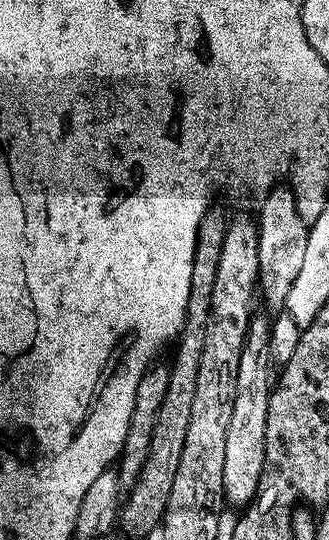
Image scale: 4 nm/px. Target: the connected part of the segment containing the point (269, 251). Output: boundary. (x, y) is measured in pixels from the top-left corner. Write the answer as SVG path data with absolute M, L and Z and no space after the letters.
M277 185L268 192L261 203L261 216L256 216L257 240L259 241L259 291L265 294L265 303L269 307L284 308L287 293L295 285L295 277L303 265L303 256L307 250L307 237L310 224L297 212L296 194L288 186Z

